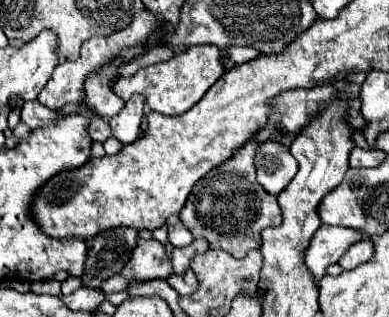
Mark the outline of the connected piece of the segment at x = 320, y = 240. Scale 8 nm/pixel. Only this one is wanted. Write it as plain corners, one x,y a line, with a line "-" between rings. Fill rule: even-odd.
320,226
306,250
306,266
314,274
316,282
326,274
326,268
330,264
336,264
340,256
360,240
362,234
354,228

